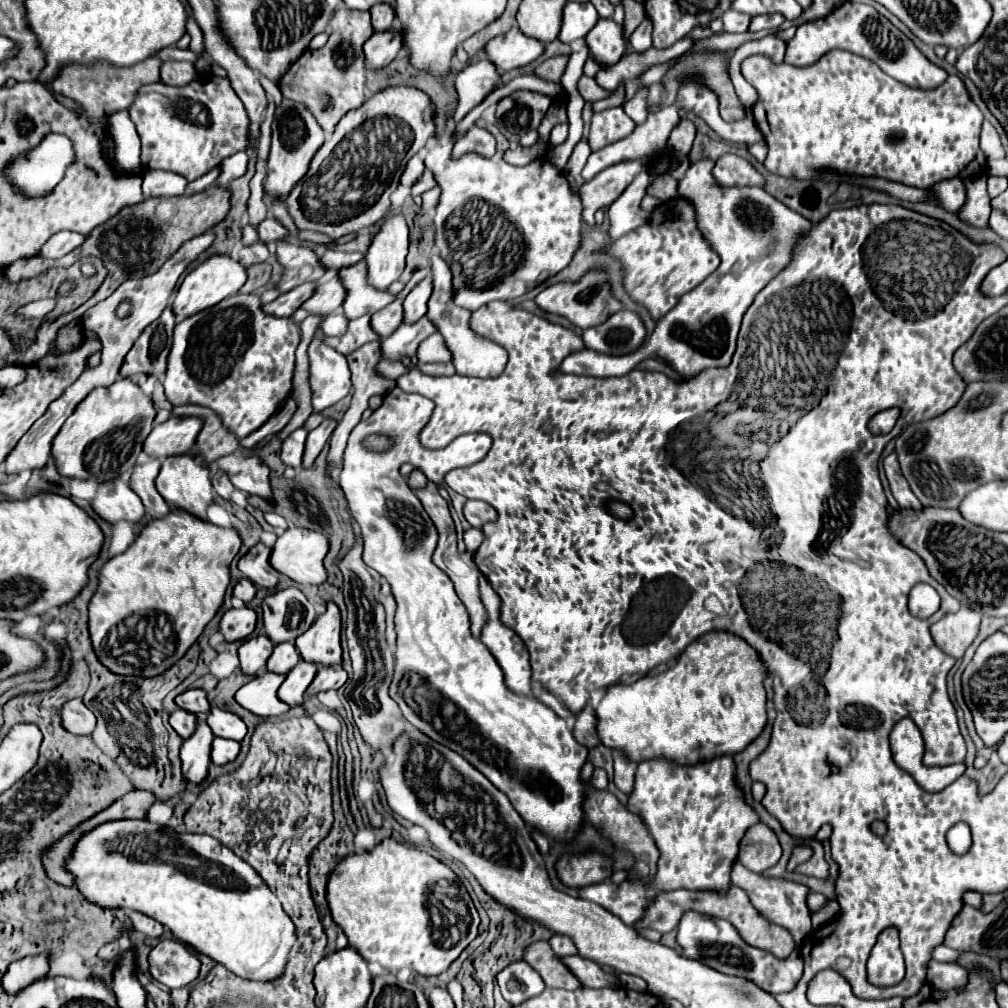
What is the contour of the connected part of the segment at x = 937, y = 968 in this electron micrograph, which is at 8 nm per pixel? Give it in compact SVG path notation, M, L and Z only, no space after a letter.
M935 959L927 963L927 977L929 977L929 983L943 985L945 989L967 983L967 971L959 963L939 963Z

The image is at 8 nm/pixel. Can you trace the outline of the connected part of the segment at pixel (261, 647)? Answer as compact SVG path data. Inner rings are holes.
M265 633L245 639L241 643L241 647L239 647L241 671L245 675L255 675L257 669L265 667L271 651L273 651L273 643L271 643L271 639Z

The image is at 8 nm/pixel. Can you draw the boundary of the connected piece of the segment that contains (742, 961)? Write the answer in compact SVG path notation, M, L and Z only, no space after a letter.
M685 911L679 921L675 939L677 939L679 947L683 949L685 957L703 961L705 965L711 965L713 969L727 973L727 975L747 977L774 996L783 993L783 991L794 989L803 975L804 961L799 949L793 951L787 959L781 960L769 951L747 945L729 921L709 917L703 913Z

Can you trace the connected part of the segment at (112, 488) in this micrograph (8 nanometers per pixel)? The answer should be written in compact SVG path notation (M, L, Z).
M123 477L99 485L97 497L93 499L93 509L99 517L111 523L117 523L121 519L137 523L145 515L139 495L129 487L129 481L125 481Z

